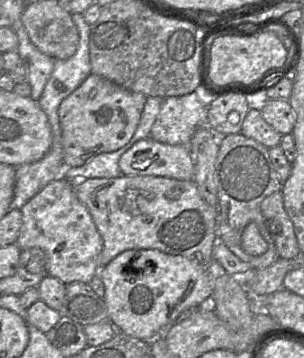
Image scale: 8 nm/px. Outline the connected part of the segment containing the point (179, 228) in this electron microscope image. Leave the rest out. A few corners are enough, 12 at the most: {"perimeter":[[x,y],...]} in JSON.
{"perimeter":[[194,180],[73,182],[103,239],[99,270],[130,249],[207,269],[217,208]]}

